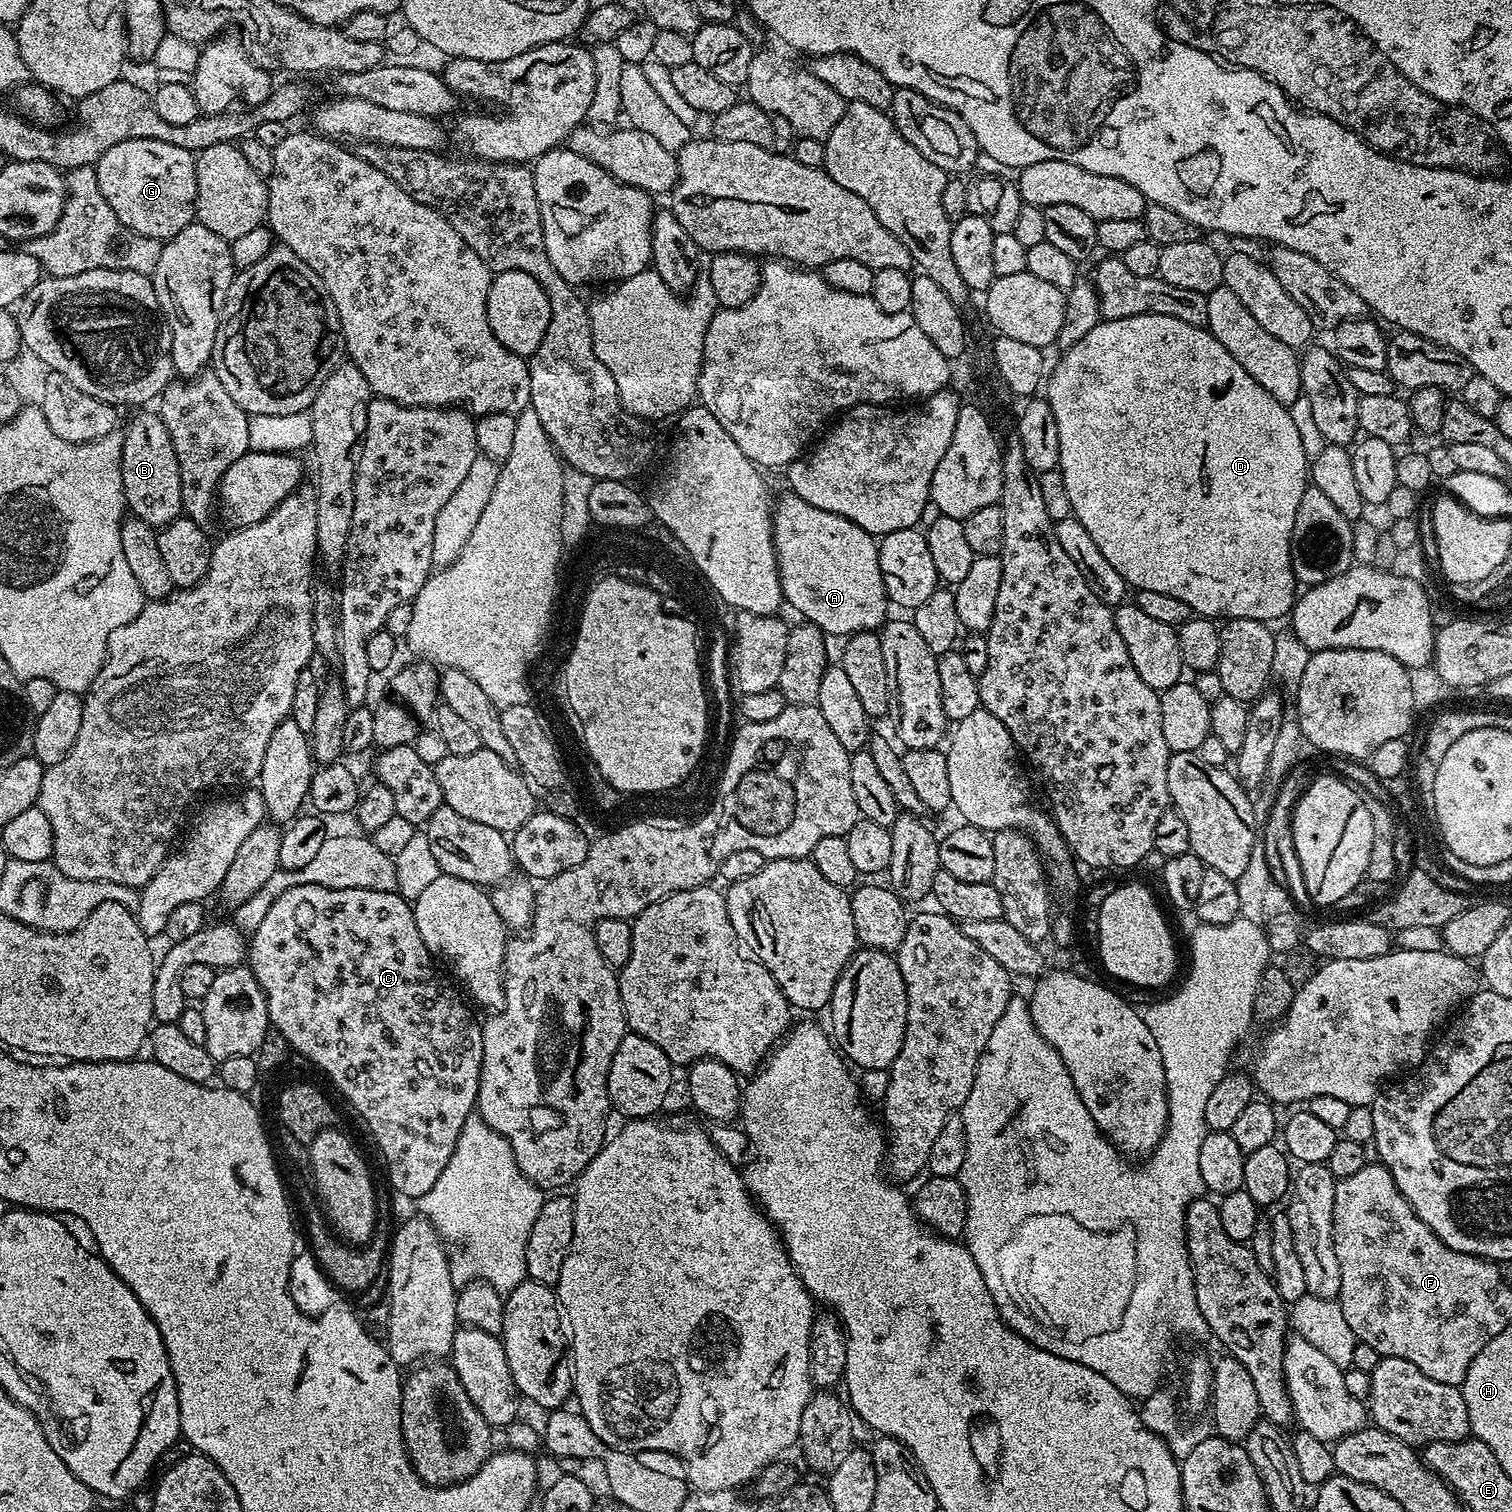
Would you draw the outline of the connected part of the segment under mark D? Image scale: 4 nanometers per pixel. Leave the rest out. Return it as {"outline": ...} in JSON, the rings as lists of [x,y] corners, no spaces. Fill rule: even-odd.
{"outline":[[[1138,314],[1117,320],[1101,319],[1100,323],[1094,326],[1094,330],[1090,330],[1090,334],[1082,338],[1082,342],[1067,349],[1061,356],[1064,357],[1057,362],[1053,372],[1051,369],[1046,380],[1046,392],[1048,388],[1046,399],[1050,410],[1054,410],[1054,422],[1058,422],[1058,454],[1060,455],[1058,470],[1066,482],[1066,494],[1070,494],[1072,515],[1078,522],[1082,522],[1082,526],[1086,526],[1090,538],[1094,538],[1094,543],[1098,545],[1098,550],[1102,550],[1102,555],[1110,562],[1110,566],[1114,566],[1114,570],[1118,570],[1118,574],[1122,574],[1122,578],[1133,589],[1158,590],[1158,594],[1171,594],[1173,598],[1182,598],[1182,602],[1186,602],[1186,606],[1190,606],[1197,616],[1229,620],[1254,618],[1265,622],[1273,622],[1272,620],[1278,619],[1279,616],[1287,617],[1294,603],[1292,591],[1298,588],[1296,575],[1292,572],[1294,514],[1298,514],[1298,502],[1302,502],[1302,494],[1310,484],[1310,461],[1302,450],[1302,438],[1298,438],[1298,429],[1294,427],[1291,411],[1274,398],[1270,398],[1270,394],[1266,394],[1266,390],[1262,390],[1262,386],[1258,386],[1258,382],[1254,382],[1254,378],[1250,378],[1250,374],[1246,374],[1246,370],[1242,370],[1238,362],[1234,362],[1234,357],[1226,350],[1226,346],[1222,346],[1222,342],[1218,342],[1218,338],[1214,338],[1207,327],[1190,326],[1190,322],[1178,322],[1178,318],[1170,318],[1166,314]]]}

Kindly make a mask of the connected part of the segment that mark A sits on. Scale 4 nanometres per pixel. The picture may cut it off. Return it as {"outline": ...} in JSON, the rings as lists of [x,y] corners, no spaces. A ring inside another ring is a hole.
{"outline":[[[785,494],[780,501],[775,501],[772,510],[772,545],[776,548],[776,571],[780,576],[780,588],[784,592],[787,607],[790,606],[794,611],[801,612],[812,623],[809,625],[815,626],[829,637],[840,636],[839,638],[853,636],[855,632],[870,632],[879,629],[883,625],[889,615],[890,601],[888,595],[884,592],[882,574],[878,566],[878,540],[872,533],[862,530],[862,526],[858,526],[838,514],[830,514],[830,510],[818,510],[818,506],[810,506],[810,502],[806,502],[802,498]]]}

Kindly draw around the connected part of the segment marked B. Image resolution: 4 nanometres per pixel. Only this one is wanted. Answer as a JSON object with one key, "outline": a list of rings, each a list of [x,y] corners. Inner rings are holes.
{"outline":[[[155,411],[144,412],[125,432],[122,432],[120,469],[124,487],[124,503],[127,511],[157,530],[165,528],[171,520],[181,515],[182,474],[178,470],[178,458],[170,442],[170,434]]]}

